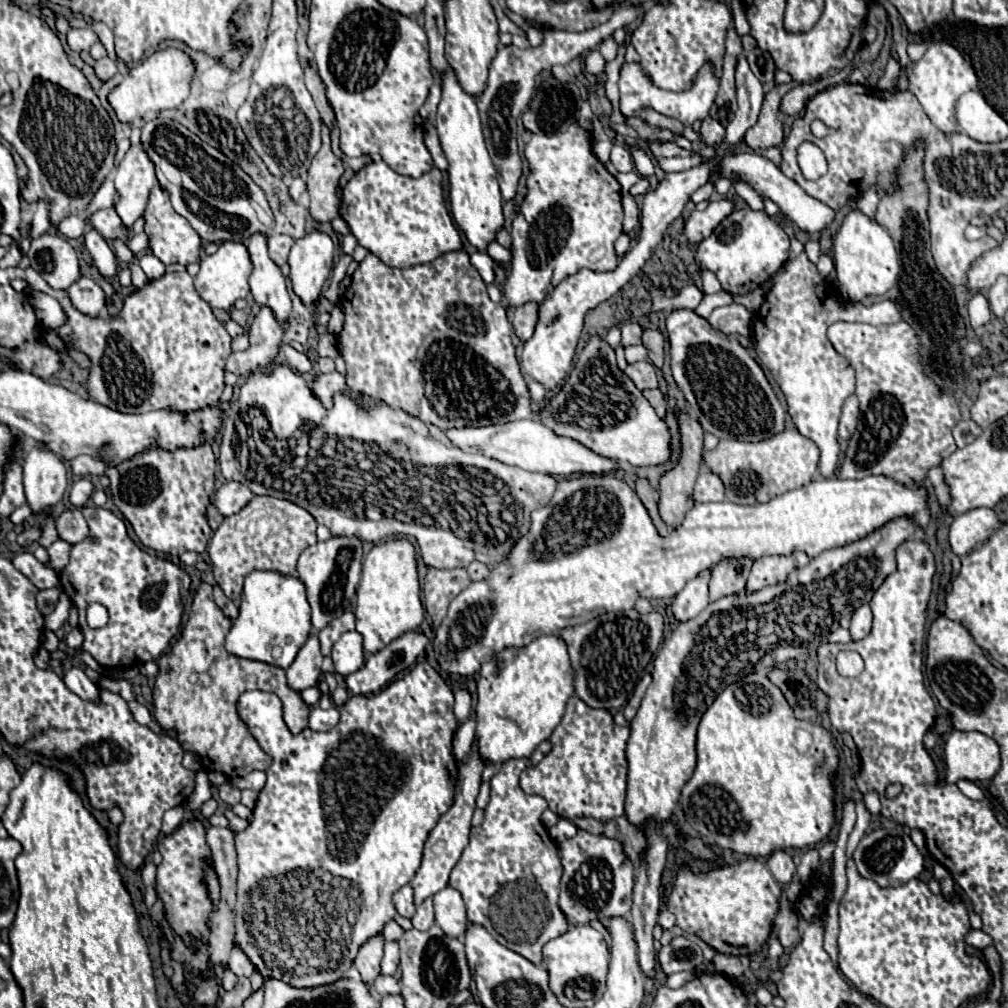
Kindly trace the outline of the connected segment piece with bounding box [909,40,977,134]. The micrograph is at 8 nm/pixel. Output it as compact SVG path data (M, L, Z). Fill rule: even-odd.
M947 40L933 41L929 50L925 52L925 56L919 62L915 62L911 76L909 76L909 90L917 96L925 114L931 118L931 122L945 134L951 134L957 130L955 100L963 92L969 92L975 88L977 88L977 76L975 76L971 62L965 60L963 54Z

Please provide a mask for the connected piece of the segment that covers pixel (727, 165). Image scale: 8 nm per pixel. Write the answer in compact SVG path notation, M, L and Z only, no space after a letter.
M727 154L721 156L721 160L717 162L717 170L711 172L709 180L717 182L719 178L727 178L727 180L743 180L747 182L761 198L773 200L801 230L809 232L809 234L817 234L821 230L825 230L833 218L835 218L835 210L829 208L827 204L823 204L821 200L809 196L795 180L787 178L771 160L767 160L763 154Z

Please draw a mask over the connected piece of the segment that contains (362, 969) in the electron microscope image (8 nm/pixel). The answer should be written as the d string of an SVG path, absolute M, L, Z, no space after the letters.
M377 934L373 938L369 938L361 948L359 954L355 958L355 968L359 970L363 982L371 984L377 976L379 976L379 964L383 958L383 934Z

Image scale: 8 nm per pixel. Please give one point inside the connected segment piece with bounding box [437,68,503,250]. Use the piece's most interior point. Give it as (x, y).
(476, 200)

